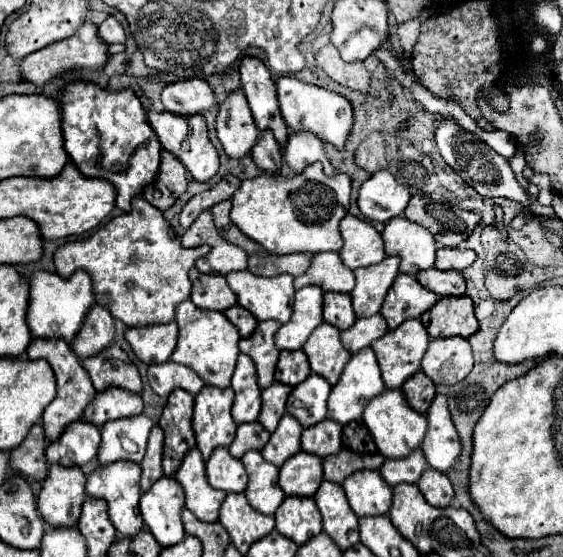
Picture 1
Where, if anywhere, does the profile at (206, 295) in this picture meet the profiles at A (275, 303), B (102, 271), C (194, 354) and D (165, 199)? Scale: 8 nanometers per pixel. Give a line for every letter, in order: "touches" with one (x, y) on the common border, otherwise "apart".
A: touches (231, 289)
B: touches (190, 280)
C: touches (202, 308)
D: apart

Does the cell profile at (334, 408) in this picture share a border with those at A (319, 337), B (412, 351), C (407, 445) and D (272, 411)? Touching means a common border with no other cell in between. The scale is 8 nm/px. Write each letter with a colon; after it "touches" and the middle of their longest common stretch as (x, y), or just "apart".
A: touches (342, 370)
B: touches (378, 366)
C: touches (369, 402)
D: apart

